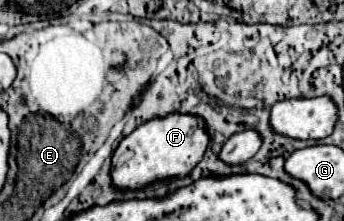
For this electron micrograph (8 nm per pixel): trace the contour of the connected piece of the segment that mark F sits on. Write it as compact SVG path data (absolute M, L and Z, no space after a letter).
M169 114L165 118L155 118L121 140L111 158L111 184L121 190L139 190L153 182L169 182L175 178L185 178L203 158L209 144L203 120L191 114Z

